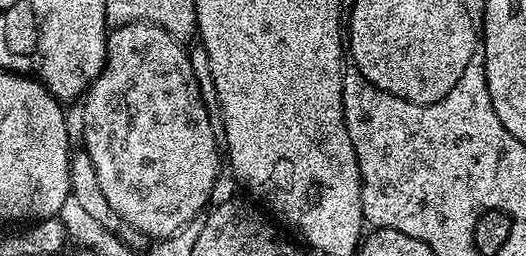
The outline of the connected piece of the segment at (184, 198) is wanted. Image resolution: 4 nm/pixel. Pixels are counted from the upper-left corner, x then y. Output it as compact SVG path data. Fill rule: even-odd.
M132 21L130 25L113 29L108 34L105 43L105 65L83 97L83 102L85 101L85 114L81 117L82 123L85 124L83 149L95 165L100 190L103 191L105 200L111 205L112 210L121 217L121 220L144 233L149 239L173 237L180 233L181 228L194 216L200 214L206 208L213 185L219 176L217 168L223 165L222 158L221 161L217 158L219 137L218 134L217 137L213 134L213 125L209 122L209 109L205 106L204 99L201 98L201 85L197 82L197 73L193 70L188 55L185 54L185 48L186 46L182 42L172 37L163 27L152 25L150 21Z

